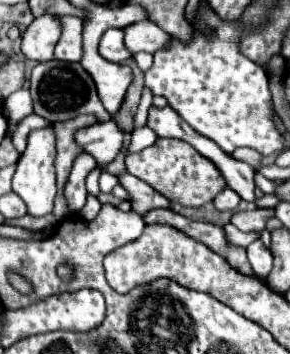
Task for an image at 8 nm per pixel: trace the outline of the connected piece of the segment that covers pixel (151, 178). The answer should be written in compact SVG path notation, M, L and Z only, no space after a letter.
M159 137L151 147L127 155L125 159L127 171L145 183L149 183L153 189L157 189L163 197L169 201L181 203L185 207L203 207L215 199L217 193L221 193L227 187L225 177L215 169L215 163L209 161L207 157L199 155L195 147L191 147L185 141L179 139L167 139Z

